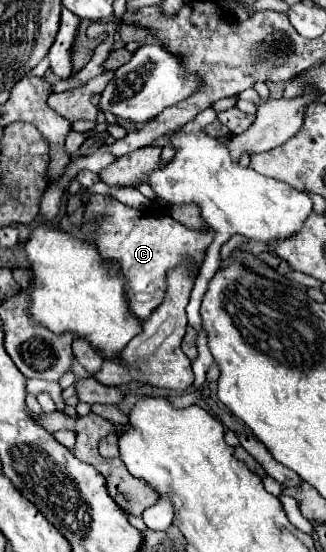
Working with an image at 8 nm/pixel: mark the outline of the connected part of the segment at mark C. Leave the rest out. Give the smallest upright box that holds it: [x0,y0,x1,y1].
[84,196,214,320]

